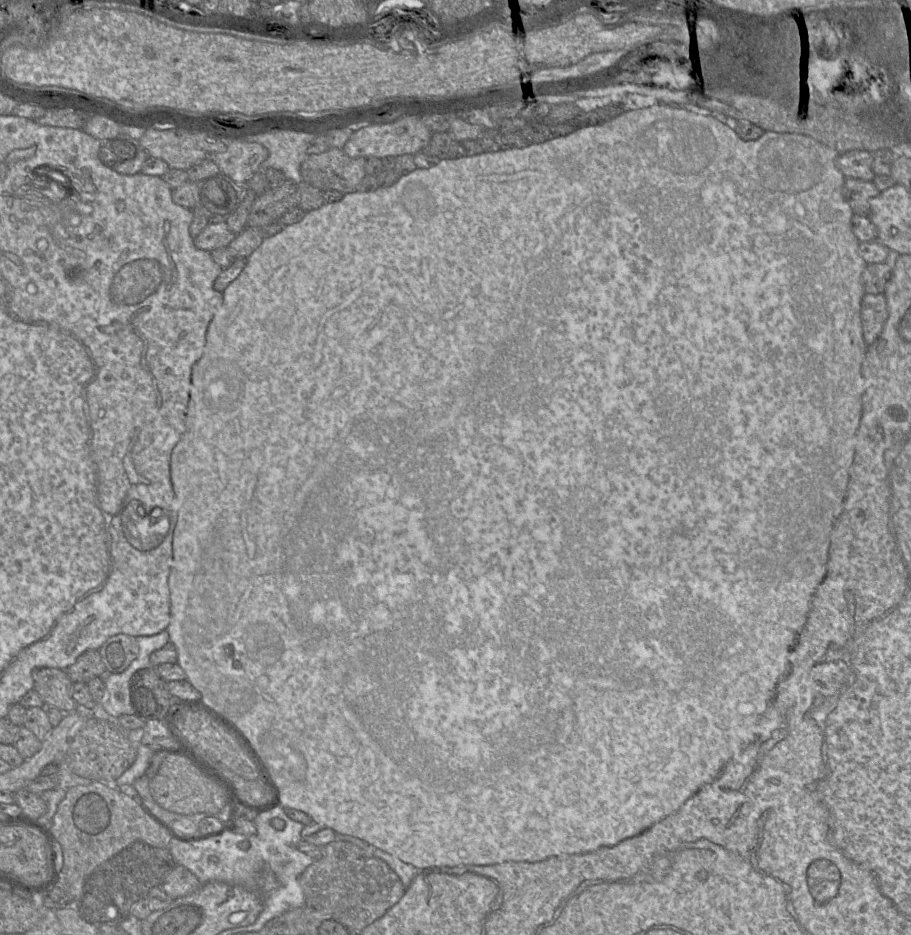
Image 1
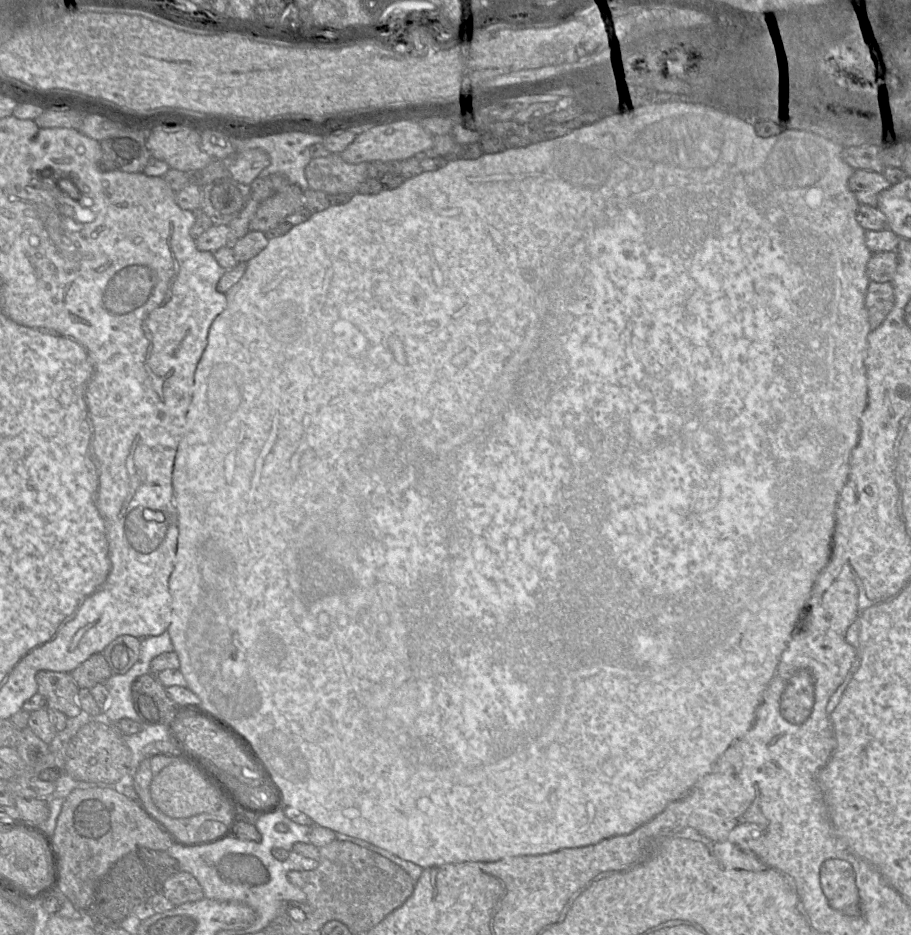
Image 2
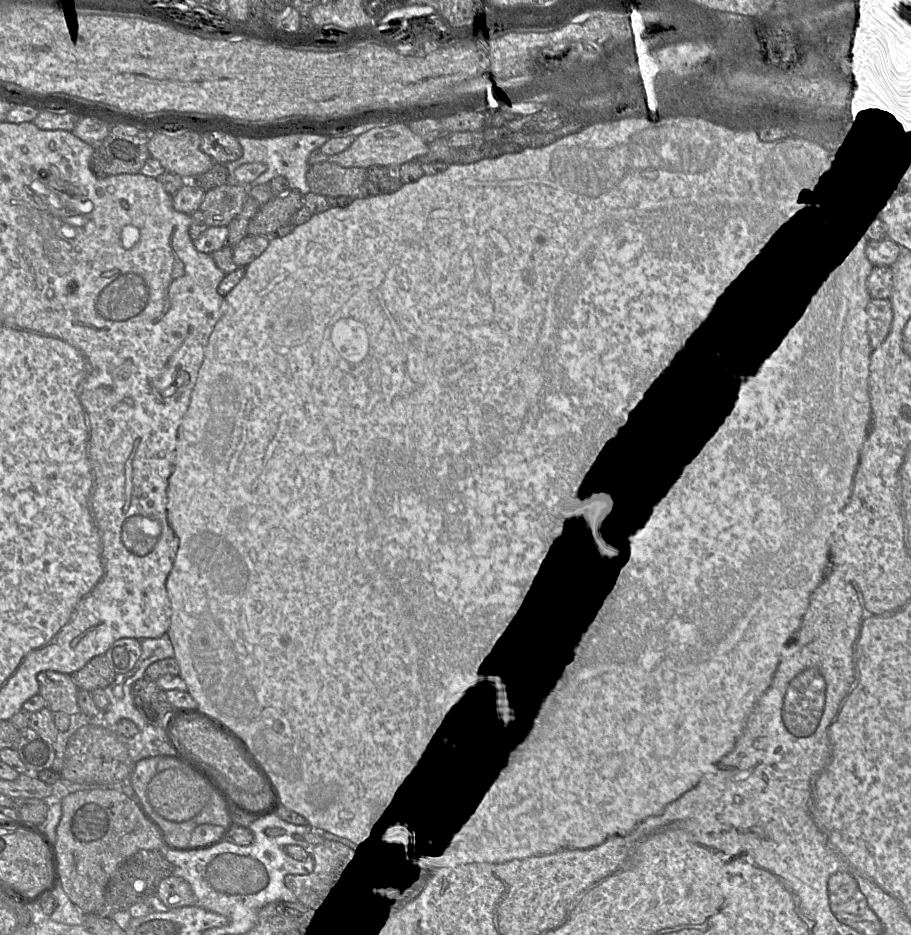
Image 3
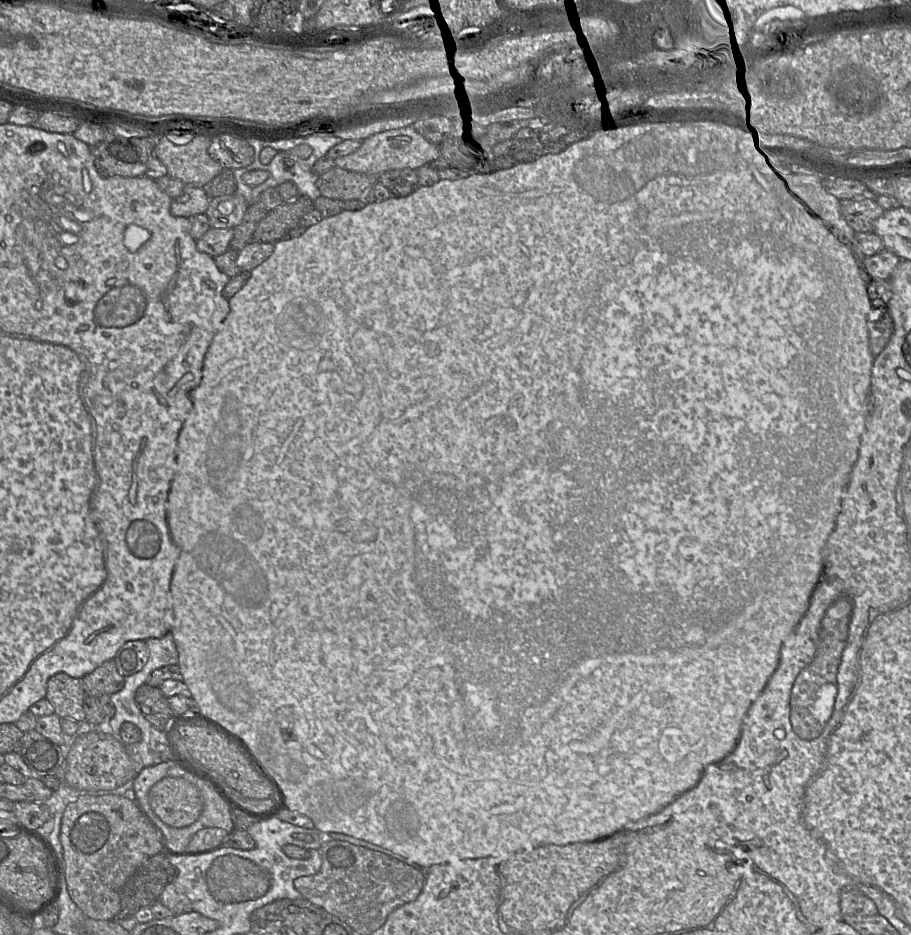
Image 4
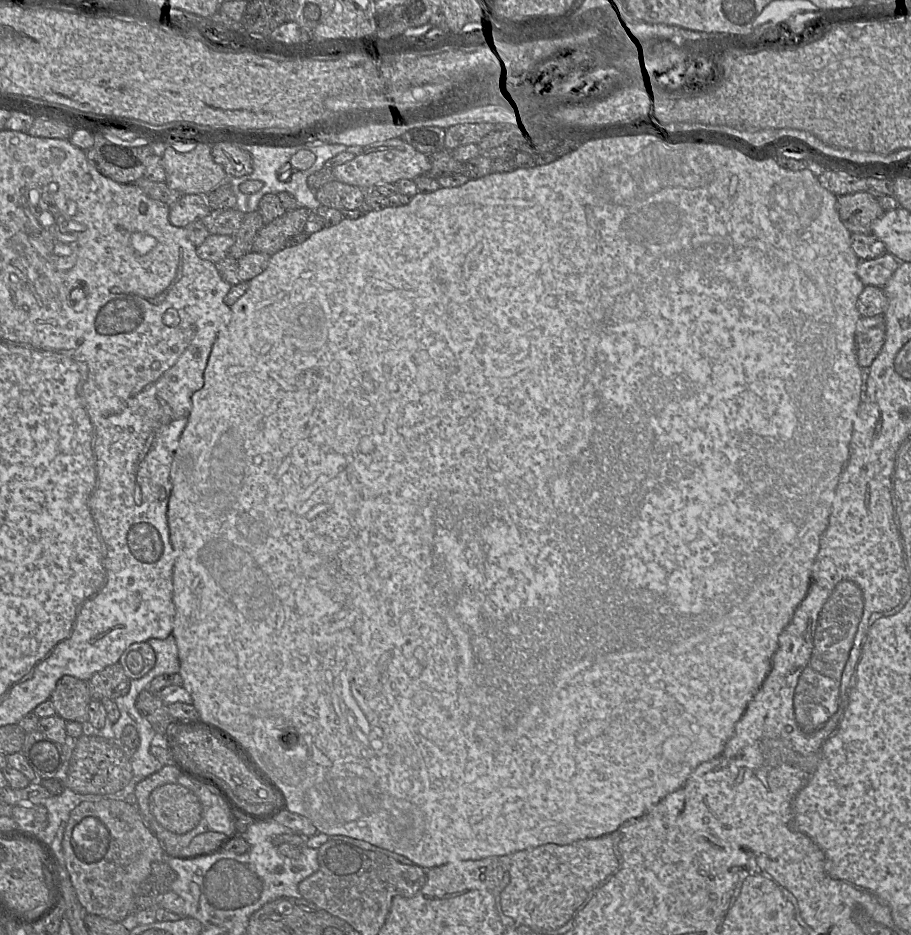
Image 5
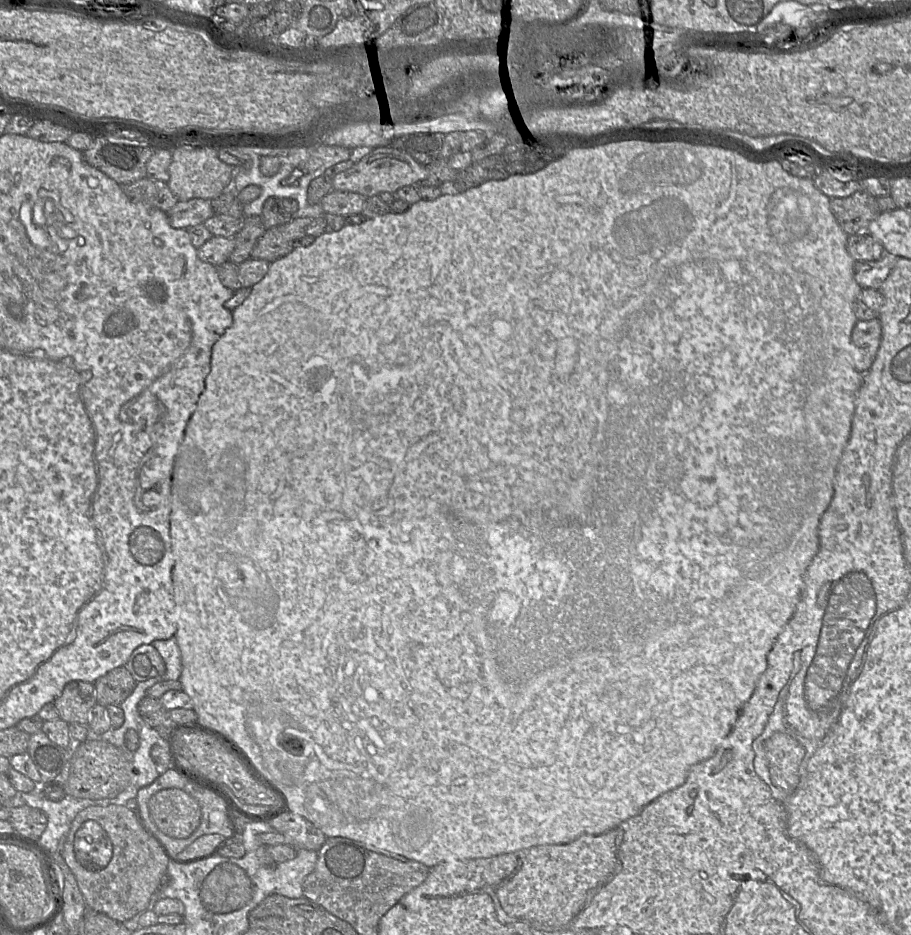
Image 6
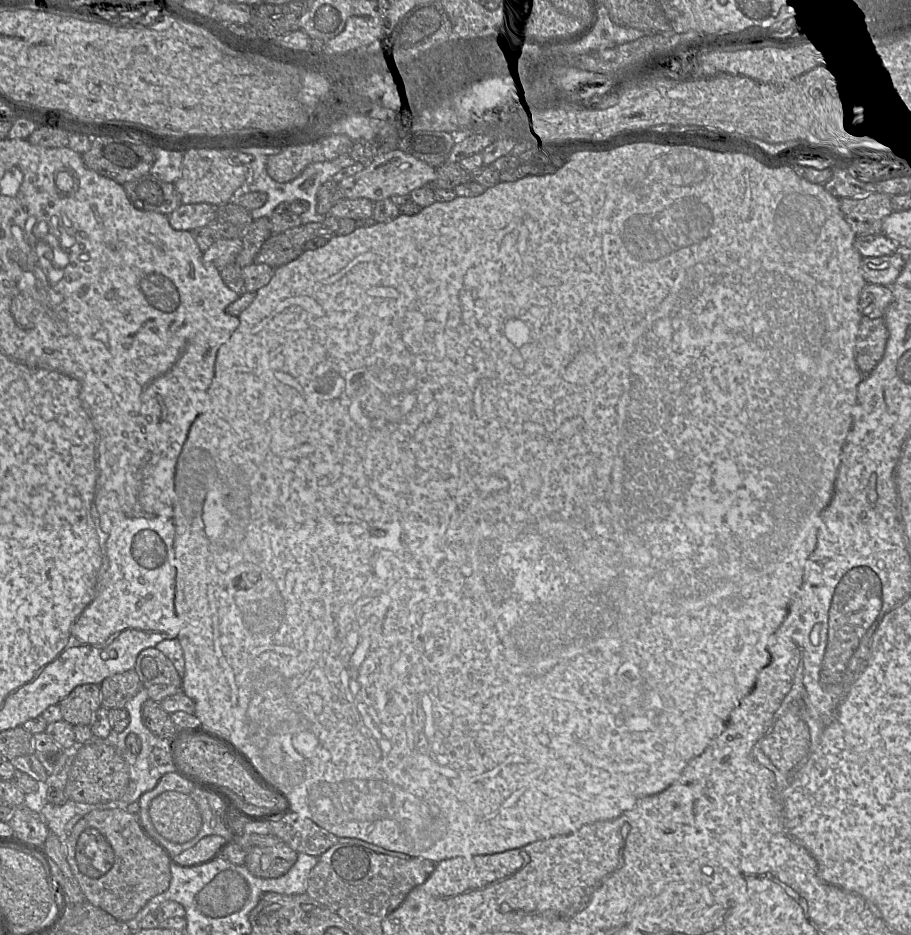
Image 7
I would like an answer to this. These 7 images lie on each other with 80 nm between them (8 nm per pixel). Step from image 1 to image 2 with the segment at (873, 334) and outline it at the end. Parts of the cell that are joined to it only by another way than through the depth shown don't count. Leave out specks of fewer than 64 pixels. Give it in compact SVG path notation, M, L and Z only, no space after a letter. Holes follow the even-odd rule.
M869 283L865 305L870 332L881 326L891 312L893 304L892 283Z

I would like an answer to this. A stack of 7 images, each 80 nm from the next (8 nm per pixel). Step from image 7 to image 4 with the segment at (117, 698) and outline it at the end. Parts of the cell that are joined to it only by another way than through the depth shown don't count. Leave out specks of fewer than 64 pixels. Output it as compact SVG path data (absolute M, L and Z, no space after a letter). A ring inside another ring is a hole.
M109 660L82 678L82 684L87 696L112 695L123 689L125 677L119 672L114 660Z

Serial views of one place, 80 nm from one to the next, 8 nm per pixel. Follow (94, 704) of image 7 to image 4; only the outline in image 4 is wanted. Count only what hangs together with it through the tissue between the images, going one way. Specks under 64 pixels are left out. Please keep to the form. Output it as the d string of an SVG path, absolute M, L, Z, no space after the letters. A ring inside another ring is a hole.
M57 673L47 682L45 698L53 705L55 714L61 718L69 718L77 722L86 720L84 711L86 696L82 679Z

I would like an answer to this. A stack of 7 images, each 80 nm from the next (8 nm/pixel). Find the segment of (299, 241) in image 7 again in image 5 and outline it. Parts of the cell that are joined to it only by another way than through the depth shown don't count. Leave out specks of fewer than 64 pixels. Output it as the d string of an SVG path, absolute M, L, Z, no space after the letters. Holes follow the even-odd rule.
M298 206L265 223L253 241L252 251L273 255L292 245L292 238L304 232L305 224L313 212L309 208Z

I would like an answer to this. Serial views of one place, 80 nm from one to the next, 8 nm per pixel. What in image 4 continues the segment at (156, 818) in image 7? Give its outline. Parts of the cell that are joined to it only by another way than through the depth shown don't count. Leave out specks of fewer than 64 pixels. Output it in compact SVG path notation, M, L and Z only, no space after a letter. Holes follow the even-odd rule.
M165 777L158 781L150 790L149 802L154 813L174 828L190 826L203 811L200 792L183 778Z

